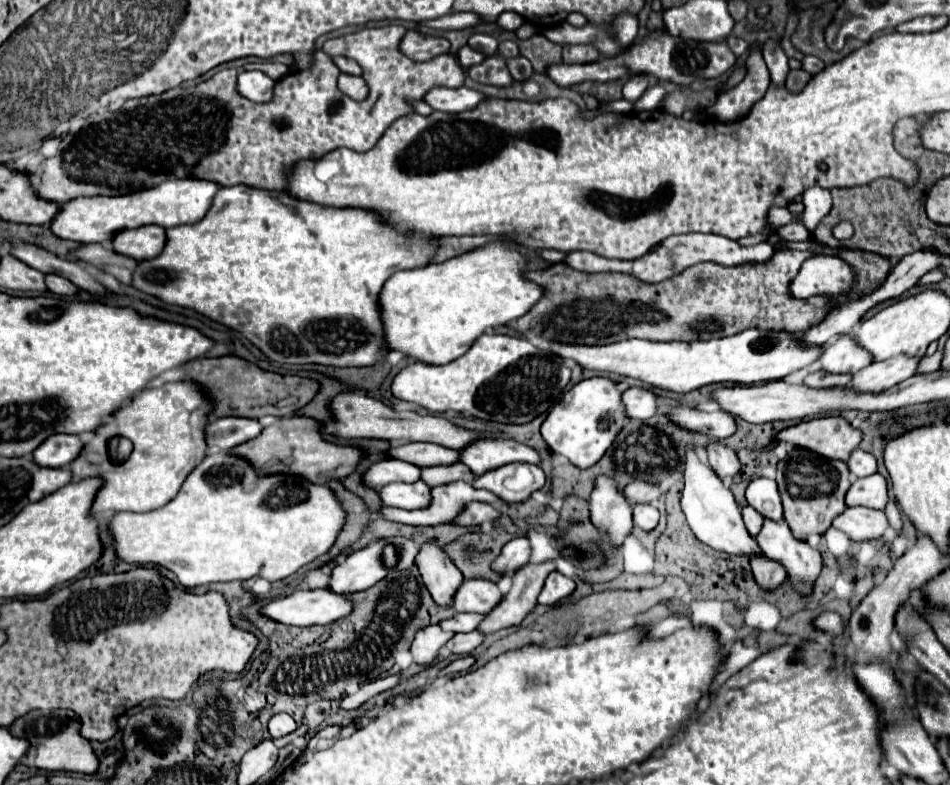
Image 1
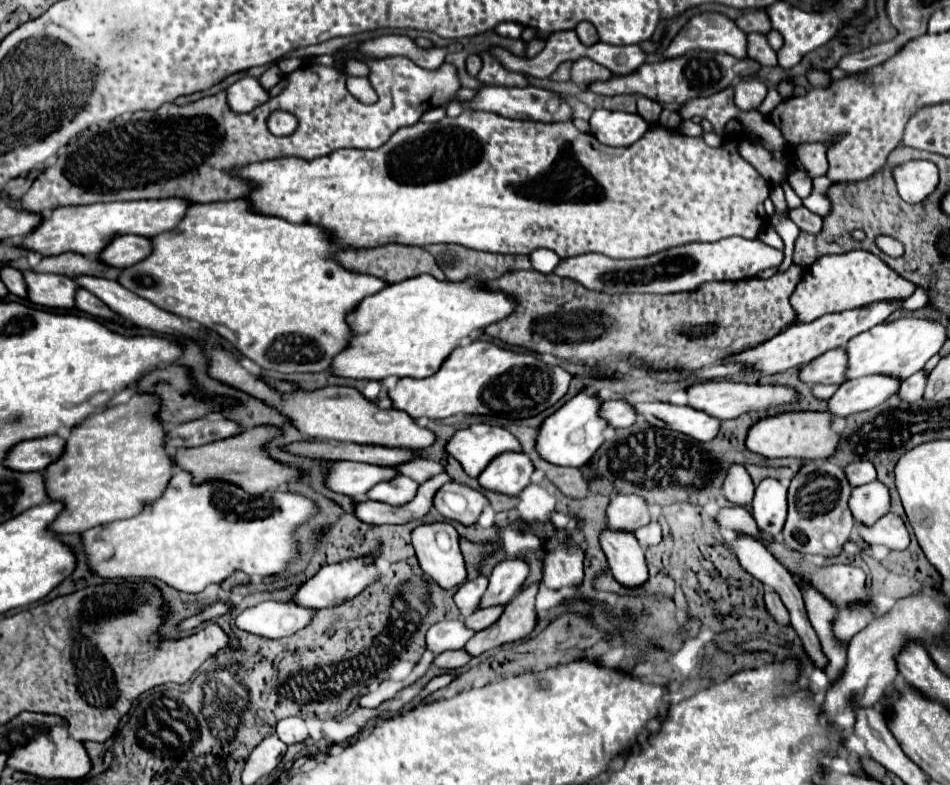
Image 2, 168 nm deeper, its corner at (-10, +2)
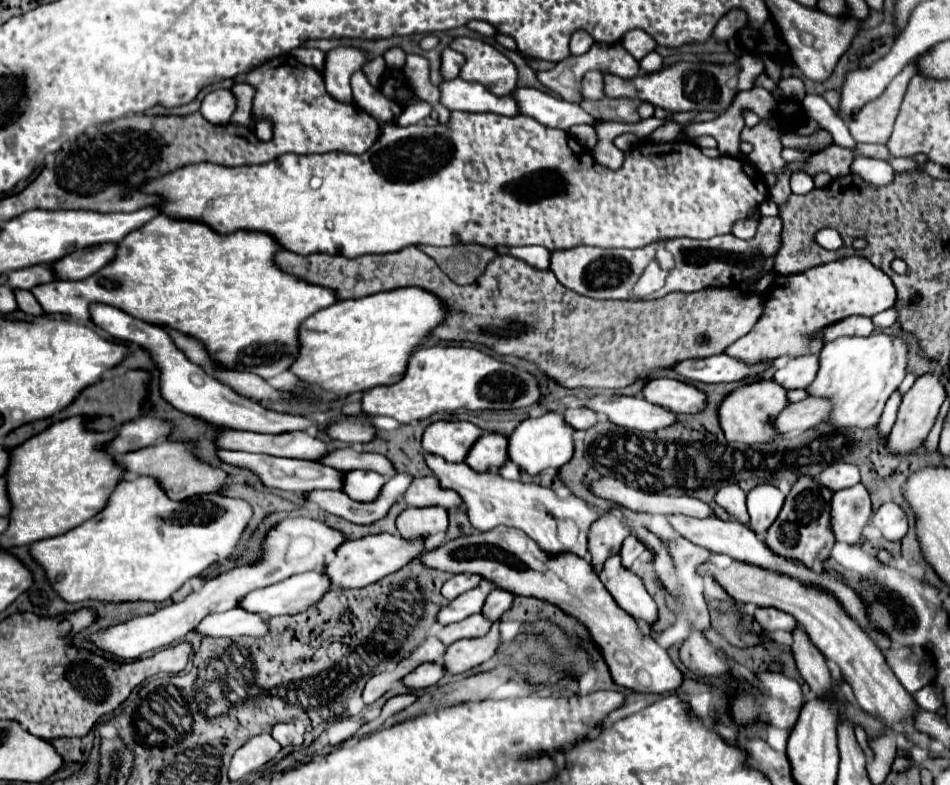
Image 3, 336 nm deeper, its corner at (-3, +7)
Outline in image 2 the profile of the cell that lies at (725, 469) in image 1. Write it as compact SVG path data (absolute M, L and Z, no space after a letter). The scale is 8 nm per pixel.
M732 466L724 480L724 496L736 506L748 506L754 496L754 484L744 466Z

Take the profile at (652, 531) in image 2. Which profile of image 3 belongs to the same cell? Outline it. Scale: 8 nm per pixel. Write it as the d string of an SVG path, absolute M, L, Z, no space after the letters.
M629 535L629 537L623 541L623 547L621 547L623 565L625 565L625 567L631 567L631 563L633 563L633 561L643 553L643 551L647 551L645 543L643 543L643 541L639 541L637 537Z

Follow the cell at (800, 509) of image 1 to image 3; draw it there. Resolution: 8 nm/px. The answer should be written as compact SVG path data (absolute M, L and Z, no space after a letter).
M799 477L793 483L777 521L769 527L765 543L775 553L779 553L783 557L799 559L807 567L813 567L815 561L825 561L835 545L835 537L833 537L833 529L831 529L831 513L829 513L831 497L833 497L833 491L825 489L817 479Z

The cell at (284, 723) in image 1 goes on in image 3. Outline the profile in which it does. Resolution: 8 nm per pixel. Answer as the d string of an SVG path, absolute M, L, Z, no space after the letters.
M277 723L273 727L271 735L283 747L287 747L287 745L301 745L303 743L303 735L297 731L297 727L293 723Z

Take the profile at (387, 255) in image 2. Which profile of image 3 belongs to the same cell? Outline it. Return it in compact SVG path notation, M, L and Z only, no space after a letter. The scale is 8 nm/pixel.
M405 247L395 253L383 255L361 255L355 259L347 259L343 255L329 253L311 253L297 255L291 251L277 253L275 261L281 269L317 285L329 285L337 291L339 299L359 299L365 295L373 295L377 291L389 291L403 285L417 285L439 295L449 307L451 315L441 323L431 335L437 335L445 341L471 341L481 343L493 349L499 355L517 355L529 359L539 365L549 377L553 377L563 387L589 387L589 389L621 389L637 379L645 379L647 375L671 369L677 361L709 357L723 353L731 343L745 337L761 313L765 311L765 299L761 293L743 293L741 289L701 289L697 293L669 293L661 299L653 301L599 301L589 299L585 295L573 293L565 289L557 277L553 277L551 269L539 271L511 255L499 255L489 263L485 273L473 285L457 285L449 281L449 277L435 265L431 257L427 257L417 247Z

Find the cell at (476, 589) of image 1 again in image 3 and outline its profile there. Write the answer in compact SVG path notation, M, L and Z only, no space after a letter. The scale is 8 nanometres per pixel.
M459 573L459 575L451 577L451 579L443 585L441 593L443 593L445 599L453 601L457 595L461 595L461 593L477 587L479 581L481 581L481 577L477 577L477 573Z

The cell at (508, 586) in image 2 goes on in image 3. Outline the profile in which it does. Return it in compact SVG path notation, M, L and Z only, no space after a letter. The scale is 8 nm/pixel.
M481 587L469 589L469 593L463 593L461 597L453 599L447 607L443 607L439 611L439 615L437 615L439 625L449 625L449 623L461 621L473 613L479 613L485 603L485 597L487 597L487 593Z

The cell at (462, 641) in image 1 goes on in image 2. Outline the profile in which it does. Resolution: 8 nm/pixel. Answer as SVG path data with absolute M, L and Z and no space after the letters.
M452 650L452 652L446 652L446 654L440 654L436 656L436 660L432 662L436 668L448 672L448 670L458 670L462 666L466 666L470 662L468 654L464 654L464 650Z

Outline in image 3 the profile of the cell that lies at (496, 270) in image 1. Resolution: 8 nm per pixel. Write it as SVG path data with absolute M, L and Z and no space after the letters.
M399 287L361 299L337 301L301 325L301 355L291 365L291 371L307 383L321 385L323 391L335 397L377 385L393 385L405 375L409 357L447 315L449 305L445 301L417 287Z

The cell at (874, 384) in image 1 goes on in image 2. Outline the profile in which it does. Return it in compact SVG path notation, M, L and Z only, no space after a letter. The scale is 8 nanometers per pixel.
M868 376L868 378L856 378L852 382L840 384L836 394L828 400L828 412L832 418L836 416L850 416L864 410L870 410L872 406L882 404L890 396L898 392L900 386L892 382L892 378L880 378L880 376Z

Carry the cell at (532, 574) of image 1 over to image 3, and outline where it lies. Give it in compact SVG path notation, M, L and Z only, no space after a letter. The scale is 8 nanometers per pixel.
M495 621L485 637L461 639L461 641L453 643L443 657L443 661L445 661L443 665L447 667L447 673L463 673L463 671L487 661L497 651L499 641L501 641L499 625L501 625L501 621Z

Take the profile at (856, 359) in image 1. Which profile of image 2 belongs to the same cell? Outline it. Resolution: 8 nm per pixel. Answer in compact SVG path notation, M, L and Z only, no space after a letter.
M828 350L828 354L822 354L814 362L800 368L798 378L806 384L842 384L844 382L844 350Z

